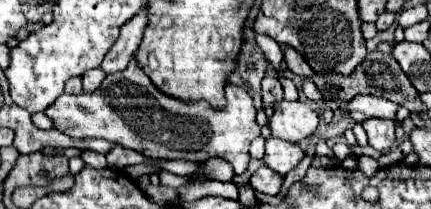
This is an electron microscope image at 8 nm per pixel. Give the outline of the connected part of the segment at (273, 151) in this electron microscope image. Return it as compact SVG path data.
M274 136L266 140L264 164L274 172L278 172L280 176L286 176L302 158L304 158L304 152L300 150L298 144L288 144Z

